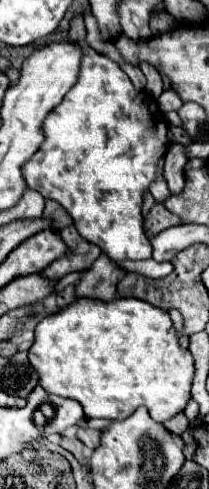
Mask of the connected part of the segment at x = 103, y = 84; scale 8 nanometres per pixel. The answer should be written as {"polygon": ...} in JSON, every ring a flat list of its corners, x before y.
{"polygon":[[87,45,77,83,45,117,41,125,45,141,23,169,29,189,41,193,45,199,57,201,71,215,79,235,89,243,95,243,113,261,137,261,151,257,151,245,141,225,141,205,149,185,157,179,157,163,169,147,169,129,165,119,153,113,145,99,141,103,133,101,135,97,137,95,127,73,115,61,99,55]]}

